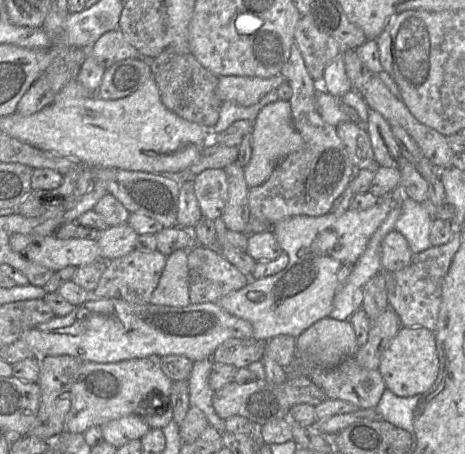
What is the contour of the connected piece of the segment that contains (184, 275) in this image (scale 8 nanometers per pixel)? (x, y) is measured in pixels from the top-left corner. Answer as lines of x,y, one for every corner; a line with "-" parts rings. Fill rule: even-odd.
177,250
167,257
165,267
149,303
170,307
185,307
191,304
188,250

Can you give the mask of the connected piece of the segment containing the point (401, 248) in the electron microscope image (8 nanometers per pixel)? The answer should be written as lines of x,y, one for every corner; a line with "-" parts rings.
395,229
389,232
381,244
382,271
394,272
406,267
413,257
406,238

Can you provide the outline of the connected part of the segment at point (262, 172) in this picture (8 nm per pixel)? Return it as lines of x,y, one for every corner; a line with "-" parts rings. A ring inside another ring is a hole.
277,100
264,106
253,122
252,156
244,167
245,180
250,188
260,186
271,176
277,163
287,155
300,150
304,141
292,121
289,100

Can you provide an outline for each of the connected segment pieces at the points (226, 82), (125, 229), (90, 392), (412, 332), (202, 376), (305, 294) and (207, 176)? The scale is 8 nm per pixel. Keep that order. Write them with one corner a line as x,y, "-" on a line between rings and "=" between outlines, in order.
224,76
219,77
217,95
222,102
231,101
240,106
248,107
256,104
272,90
282,85
284,76
271,78
=
128,223
108,227
106,230
101,231
97,240
101,259
110,261
127,255
136,249
137,237
138,234
=
160,357
124,360
116,363
83,361
71,386
71,408
66,416
65,429
83,434
88,428
120,417
137,413
141,404
152,392
169,397
173,381
164,374
=
401,327
386,346
378,370
386,389
395,395
411,397
425,394
434,384
439,371
435,332
424,327
=
203,359
193,362
193,368
188,381
190,406
199,408
206,416
210,426
214,427
222,436
224,435
224,420
220,418
212,405
214,390
210,387
209,376
213,361
=
397,190
373,207
342,214
294,216
274,224
275,235
289,261
279,273
251,280
245,287
221,297
216,303
230,314
251,323
253,338
268,341
276,336
297,338
309,326
328,317
337,291
346,282
367,244
397,200
=
207,169
191,179
202,216
211,220
221,218
228,192
224,169

